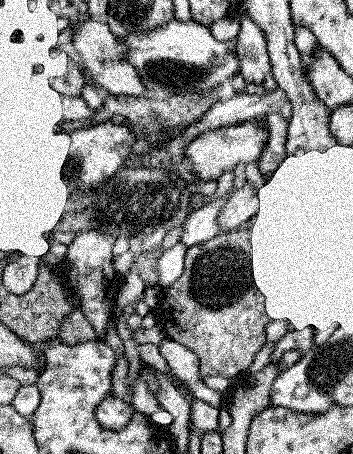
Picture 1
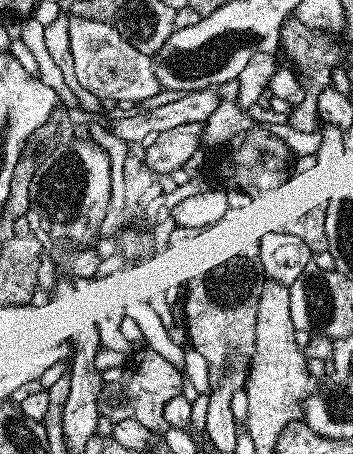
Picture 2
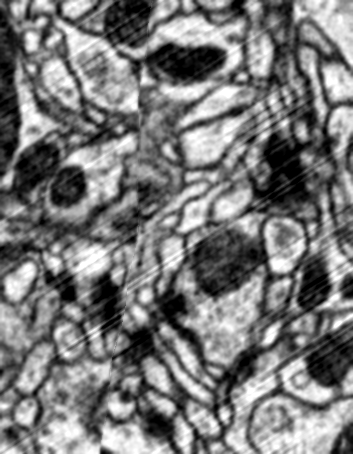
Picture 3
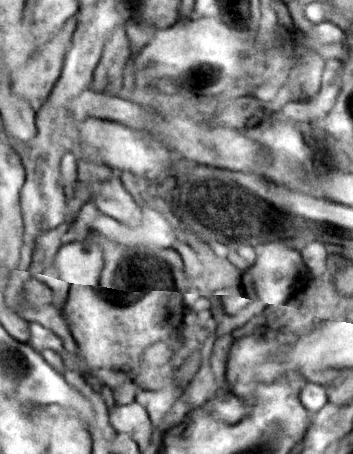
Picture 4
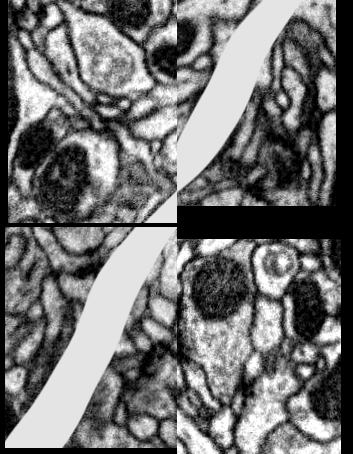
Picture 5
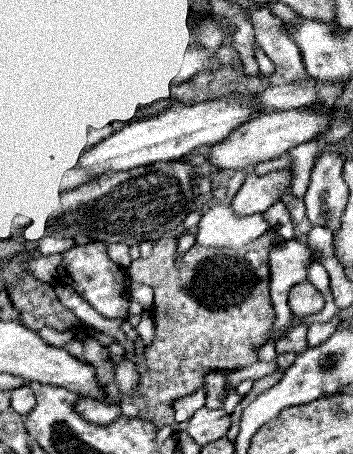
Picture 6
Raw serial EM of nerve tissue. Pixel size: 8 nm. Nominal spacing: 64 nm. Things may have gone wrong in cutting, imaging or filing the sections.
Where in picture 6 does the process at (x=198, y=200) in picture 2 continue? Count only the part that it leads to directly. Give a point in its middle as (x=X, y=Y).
(x=259, y=192)

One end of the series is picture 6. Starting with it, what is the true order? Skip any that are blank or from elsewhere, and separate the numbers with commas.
6, 4, 1, 3, 5, 2

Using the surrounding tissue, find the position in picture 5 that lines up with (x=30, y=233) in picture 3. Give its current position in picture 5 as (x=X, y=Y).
(x=27, y=209)

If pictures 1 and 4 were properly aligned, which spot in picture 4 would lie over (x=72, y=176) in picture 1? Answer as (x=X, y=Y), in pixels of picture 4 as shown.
(x=294, y=180)

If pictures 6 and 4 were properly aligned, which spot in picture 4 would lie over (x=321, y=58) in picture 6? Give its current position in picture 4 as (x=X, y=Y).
(x=45, y=62)

